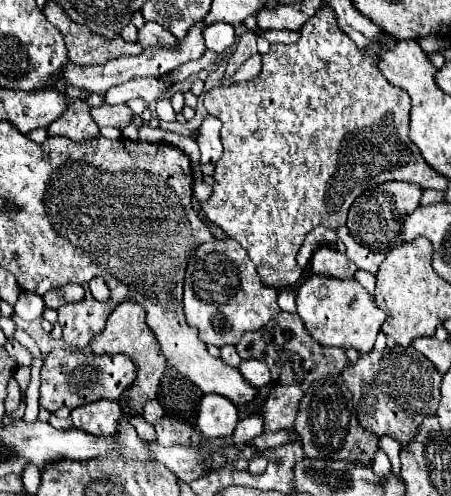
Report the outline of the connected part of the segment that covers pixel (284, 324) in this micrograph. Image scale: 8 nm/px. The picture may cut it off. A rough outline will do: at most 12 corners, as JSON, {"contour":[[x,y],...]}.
{"contour":[[280,312],[236,344],[276,384],[304,392],[348,362],[320,346],[298,314]]}

